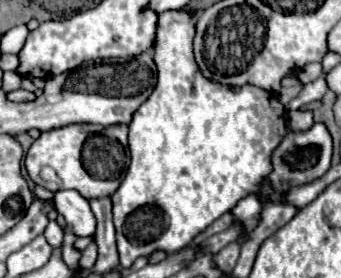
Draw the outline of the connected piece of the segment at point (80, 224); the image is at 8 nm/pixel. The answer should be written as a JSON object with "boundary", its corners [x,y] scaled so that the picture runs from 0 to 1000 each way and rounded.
{"boundary":[[[170,687],[158,701],[164,759],[194,788],[199,824],[229,853],[282,853],[282,781],[258,723],[217,687]]]}

